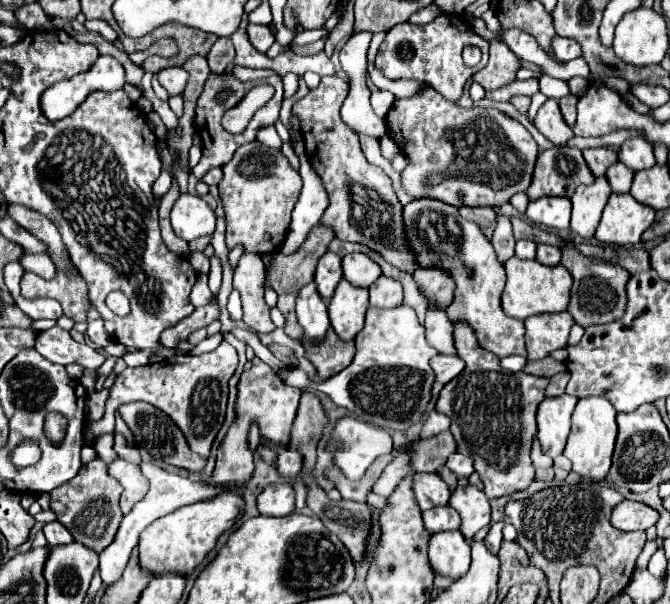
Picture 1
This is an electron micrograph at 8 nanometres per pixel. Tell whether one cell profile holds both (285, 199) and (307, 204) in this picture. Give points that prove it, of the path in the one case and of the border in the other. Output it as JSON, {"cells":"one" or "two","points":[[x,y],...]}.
{"cells":"two","points":[[280,251],[282,242],[285,240],[287,231],[289,231],[292,212],[303,188],[299,171]]}

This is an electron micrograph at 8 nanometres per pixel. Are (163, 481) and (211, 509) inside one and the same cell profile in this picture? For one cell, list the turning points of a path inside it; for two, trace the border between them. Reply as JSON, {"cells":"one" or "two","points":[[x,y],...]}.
{"cells":"two","points":[[136,548],[139,544],[139,535],[158,518],[166,517],[170,512],[174,512],[176,508],[212,499],[221,493],[226,493],[228,490]]}

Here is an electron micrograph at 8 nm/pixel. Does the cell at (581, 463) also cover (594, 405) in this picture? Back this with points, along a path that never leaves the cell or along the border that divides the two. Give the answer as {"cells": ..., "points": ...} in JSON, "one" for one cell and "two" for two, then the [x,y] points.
{"cells":"one","points":[[593,439]]}

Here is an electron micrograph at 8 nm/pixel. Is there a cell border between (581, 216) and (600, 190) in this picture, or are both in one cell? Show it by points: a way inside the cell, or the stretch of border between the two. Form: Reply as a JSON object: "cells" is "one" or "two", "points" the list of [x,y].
{"cells":"one","points":[[592,203]]}

